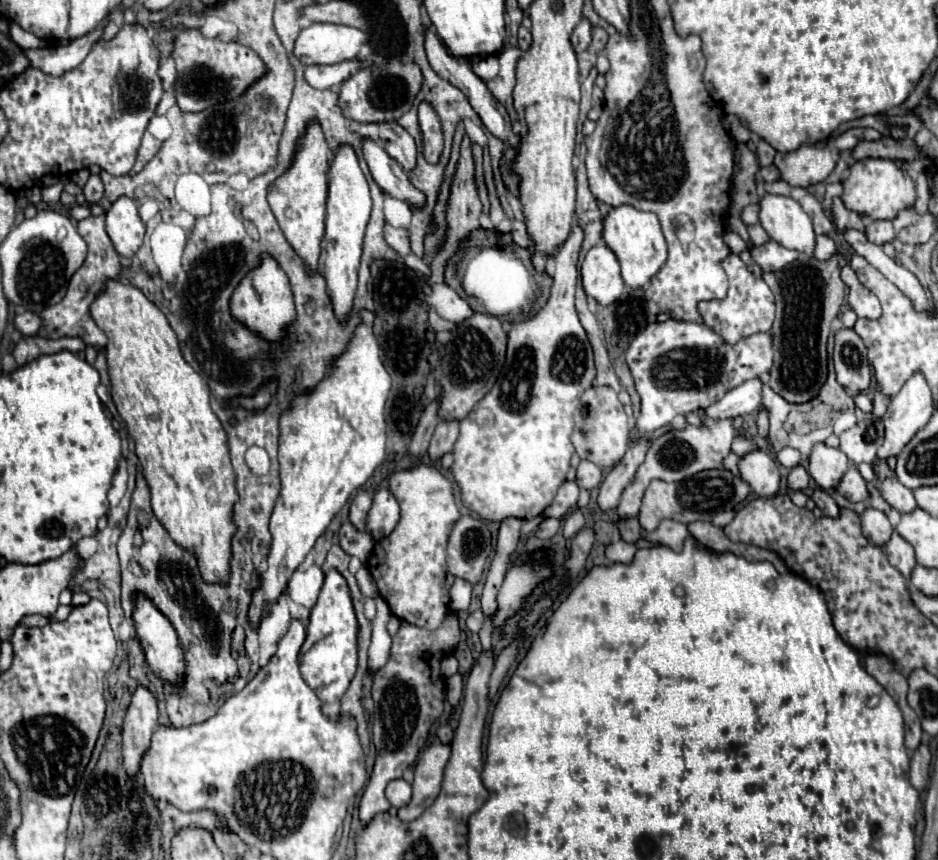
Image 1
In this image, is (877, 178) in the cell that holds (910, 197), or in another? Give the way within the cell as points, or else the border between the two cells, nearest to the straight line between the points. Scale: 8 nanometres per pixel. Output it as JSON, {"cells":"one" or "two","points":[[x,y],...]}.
{"cells":"one","points":[[891,192]]}

